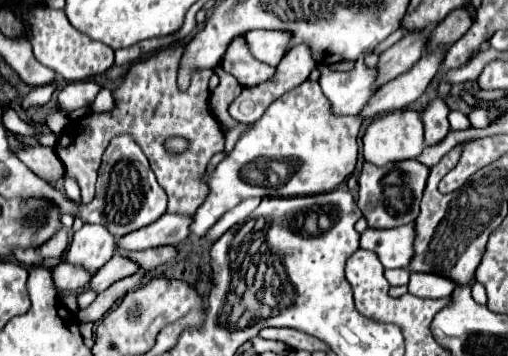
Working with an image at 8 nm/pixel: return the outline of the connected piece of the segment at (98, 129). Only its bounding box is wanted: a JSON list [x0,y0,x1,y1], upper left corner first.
[55,45,225,213]

